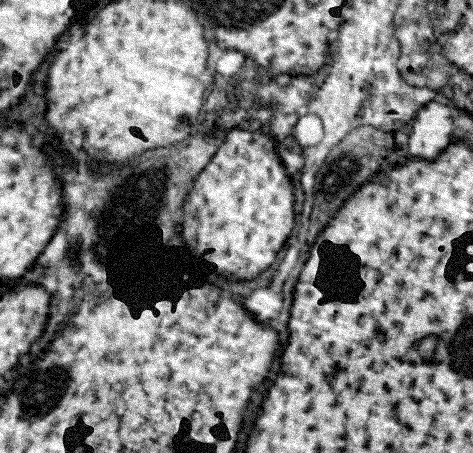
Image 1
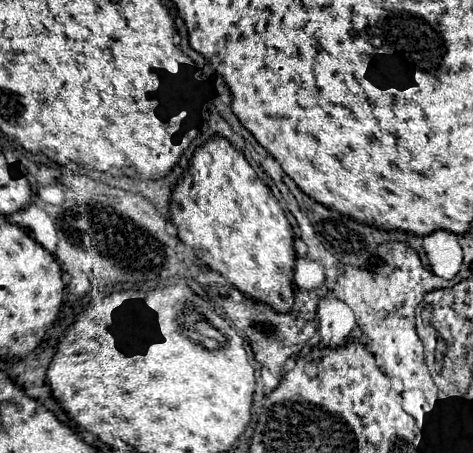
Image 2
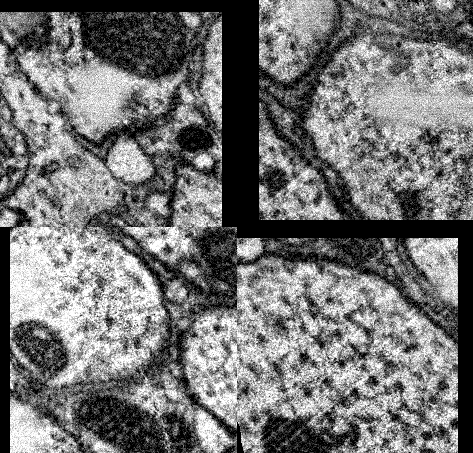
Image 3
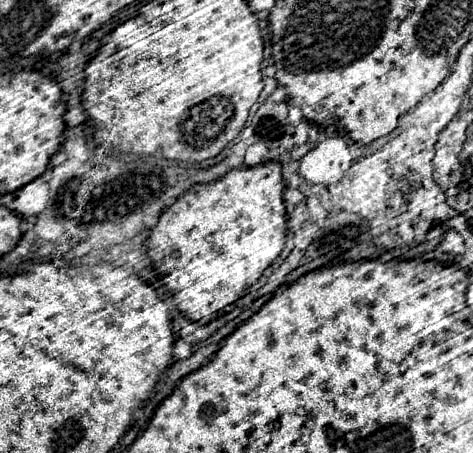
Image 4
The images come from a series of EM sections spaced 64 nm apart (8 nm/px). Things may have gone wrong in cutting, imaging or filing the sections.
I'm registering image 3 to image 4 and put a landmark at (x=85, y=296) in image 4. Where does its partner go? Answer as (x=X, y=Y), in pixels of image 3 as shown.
(x=404, y=72)

